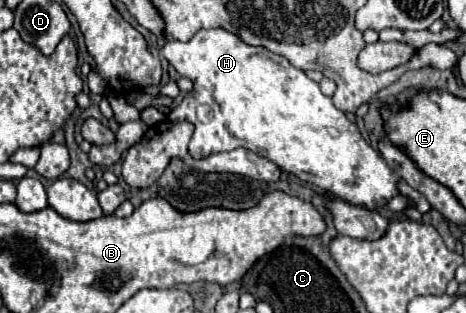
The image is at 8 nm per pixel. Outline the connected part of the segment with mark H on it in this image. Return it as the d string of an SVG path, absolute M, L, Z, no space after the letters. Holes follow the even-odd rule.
M202 29L186 43L168 41L160 53L182 77L188 77L194 83L194 91L188 93L184 101L168 115L170 121L190 121L194 125L194 135L190 141L190 155L194 159L244 147L260 157L274 161L280 169L296 175L298 179L314 183L352 205L376 209L384 207L392 195L398 195L398 177L386 165L386 161L364 141L358 127L346 119L344 111L336 109L332 99L320 91L318 83L308 79L304 71L292 67L286 57L276 55L264 47L248 45L240 39L240 35L224 29ZM198 105L208 105L214 113L212 119L200 121L196 113Z

